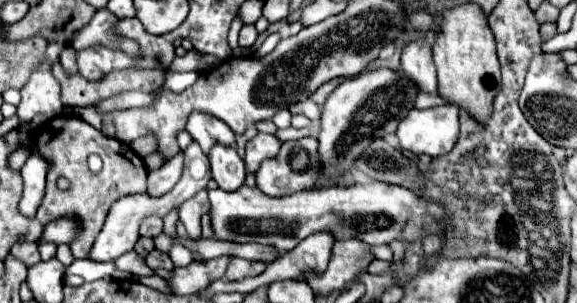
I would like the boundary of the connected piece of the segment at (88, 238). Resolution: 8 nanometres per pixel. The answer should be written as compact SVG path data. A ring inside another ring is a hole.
M66 117L64 127L56 131L48 143L40 143L38 151L50 159L52 169L46 179L46 193L44 193L44 201L40 203L40 209L36 211L36 219L48 225L52 219L58 219L64 215L76 217L80 223L80 235L76 243L72 243L70 247L76 259L86 259L98 233L102 231L110 205L124 195L144 193L148 169L144 169L142 159L128 145L122 145L118 139L110 139L102 135L102 131L94 129L80 117ZM90 153L98 153L100 159L104 161L104 167L98 175L92 175L88 169ZM58 177L66 177L72 183L72 187L68 191L60 191L56 185Z

